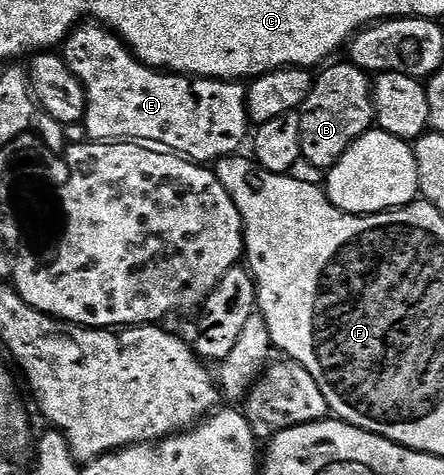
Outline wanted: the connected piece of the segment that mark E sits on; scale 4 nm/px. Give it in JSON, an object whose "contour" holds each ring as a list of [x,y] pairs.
{"contour":[[[92,21],[70,31],[60,48],[67,69],[79,77],[87,93],[84,125],[86,136],[93,141],[144,141],[149,145],[184,155],[202,165],[216,164],[218,159],[238,154],[241,142],[251,131],[249,110],[245,104],[247,87],[244,82],[228,79],[199,79],[156,70],[139,62],[118,35],[108,27]]]}

